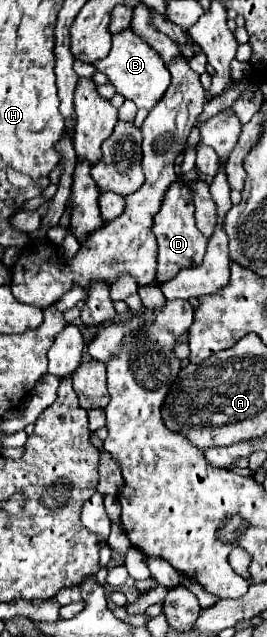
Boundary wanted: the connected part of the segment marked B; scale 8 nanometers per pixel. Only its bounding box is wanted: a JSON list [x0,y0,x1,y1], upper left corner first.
[92,27,170,109]

